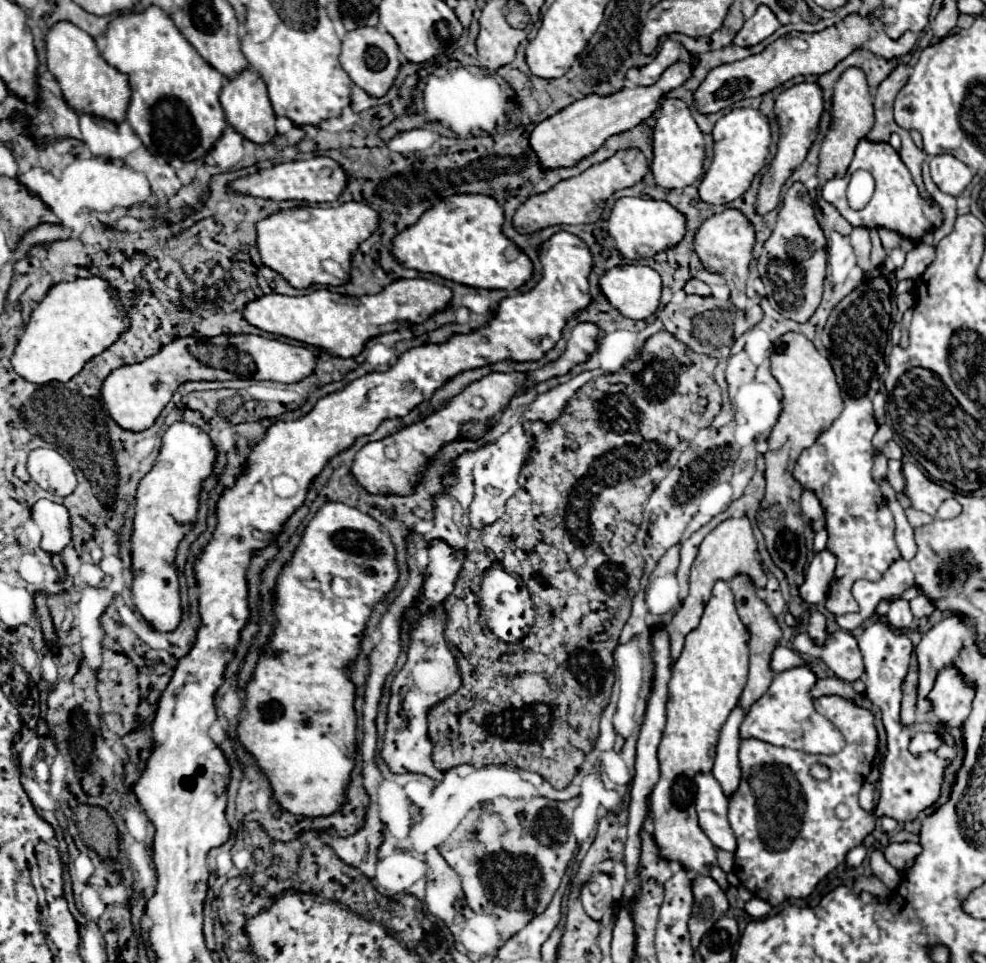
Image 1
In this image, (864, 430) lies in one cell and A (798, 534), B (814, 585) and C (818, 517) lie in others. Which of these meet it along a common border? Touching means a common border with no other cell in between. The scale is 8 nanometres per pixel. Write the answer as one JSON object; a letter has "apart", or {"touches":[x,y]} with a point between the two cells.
{"A":{"touches":[830,424]},"B":{"touches":[833,573]},"C":{"touches":[820,504]}}

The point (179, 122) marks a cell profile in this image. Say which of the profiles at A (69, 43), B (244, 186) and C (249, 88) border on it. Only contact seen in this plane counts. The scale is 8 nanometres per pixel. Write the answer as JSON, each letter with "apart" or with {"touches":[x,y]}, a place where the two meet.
{"A":{"touches":[127,81]},"B":"apart","C":{"touches":[221,105]}}

